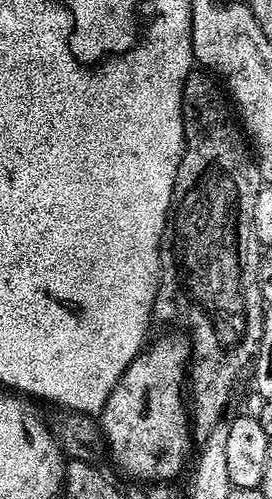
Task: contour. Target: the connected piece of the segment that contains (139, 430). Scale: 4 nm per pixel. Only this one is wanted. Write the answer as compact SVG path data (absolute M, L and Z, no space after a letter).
M186 335L165 336L153 344L148 343L129 365L119 384L111 392L97 419L103 429L106 451L112 460L129 476L142 482L171 482L187 464L191 452L193 420L185 399L185 381L192 363L191 342Z

